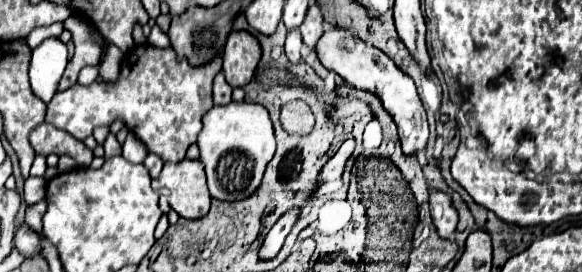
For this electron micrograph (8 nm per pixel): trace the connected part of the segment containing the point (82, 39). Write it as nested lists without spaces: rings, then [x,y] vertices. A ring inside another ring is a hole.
[[[70,16],[68,20],[64,20],[64,28],[70,30],[70,34],[72,34],[75,52],[72,60],[68,62],[60,82],[58,82],[56,92],[62,92],[68,86],[74,86],[76,84],[76,74],[84,66],[98,66],[102,62],[102,54],[104,54],[102,44],[92,36],[90,26],[84,20],[80,20],[76,16]]]

